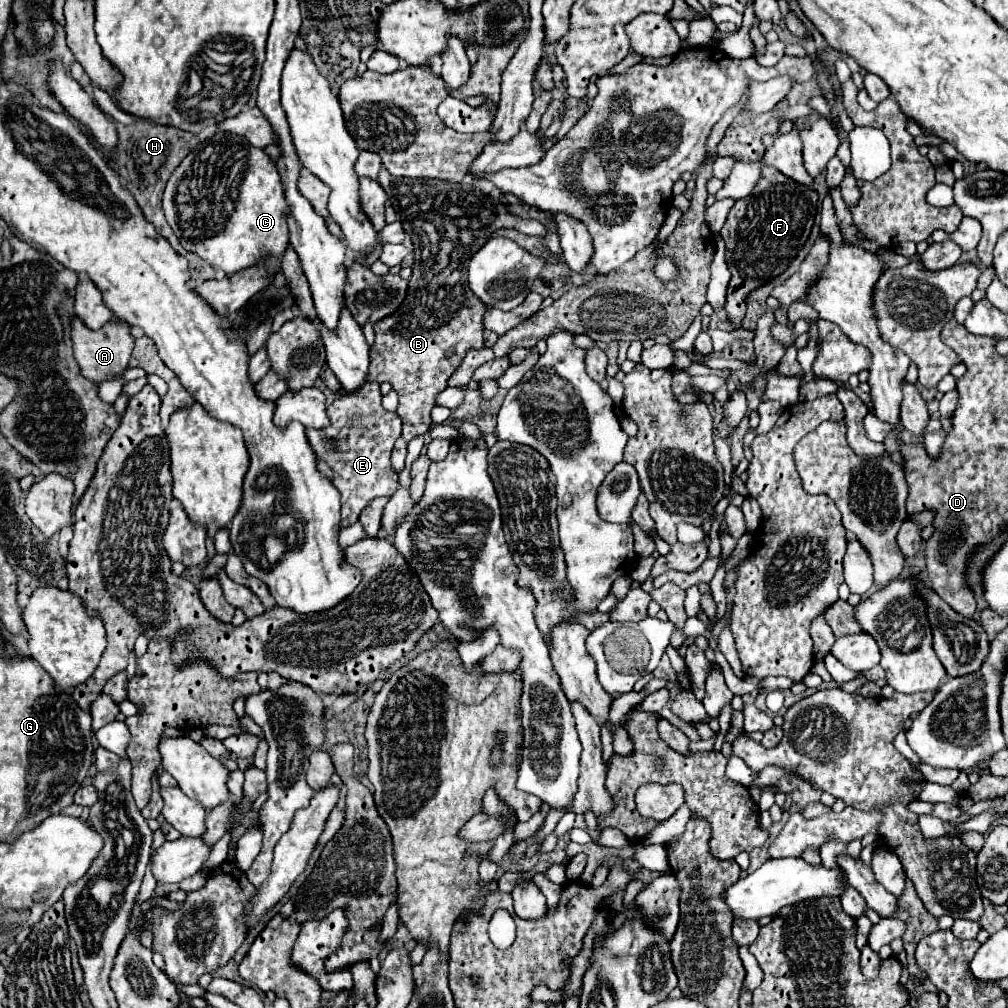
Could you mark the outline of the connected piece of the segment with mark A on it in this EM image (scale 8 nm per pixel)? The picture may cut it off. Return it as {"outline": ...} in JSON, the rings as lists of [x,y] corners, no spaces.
{"outline":[[[72,318],[72,348],[76,362],[80,366],[80,372],[94,382],[104,382],[108,378],[120,378],[128,366],[132,348],[134,348],[134,336],[130,334],[130,326],[126,322],[108,322],[100,330],[90,330],[84,326],[80,318]]]}

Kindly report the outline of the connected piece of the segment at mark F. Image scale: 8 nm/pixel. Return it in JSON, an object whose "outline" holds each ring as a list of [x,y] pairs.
{"outline":[[[764,164],[752,194],[734,202],[726,224],[720,230],[726,242],[726,264],[732,272],[726,312],[734,328],[740,328],[750,292],[778,278],[806,244],[816,216],[816,202],[818,194],[812,188],[792,182],[776,168]]]}

